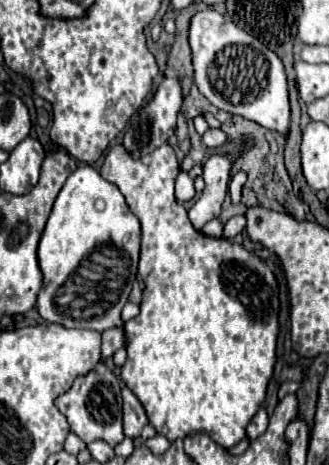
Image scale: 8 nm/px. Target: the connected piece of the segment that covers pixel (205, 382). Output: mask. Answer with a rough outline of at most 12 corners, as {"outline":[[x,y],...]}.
{"outline":[[169,144],[99,172],[143,230],[121,378],[169,442],[265,400],[279,286],[191,226]]}

